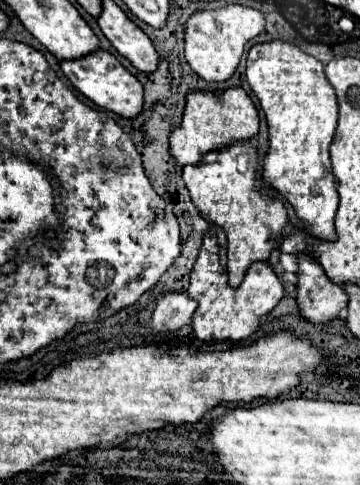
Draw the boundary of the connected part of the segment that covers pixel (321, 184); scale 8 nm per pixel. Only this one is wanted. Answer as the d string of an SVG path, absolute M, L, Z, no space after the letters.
M284 40L254 44L248 52L246 80L264 108L270 148L264 160L264 180L296 210L304 228L322 240L334 240L338 192L330 168L328 146L338 124L338 98L324 74L324 66L296 44Z

